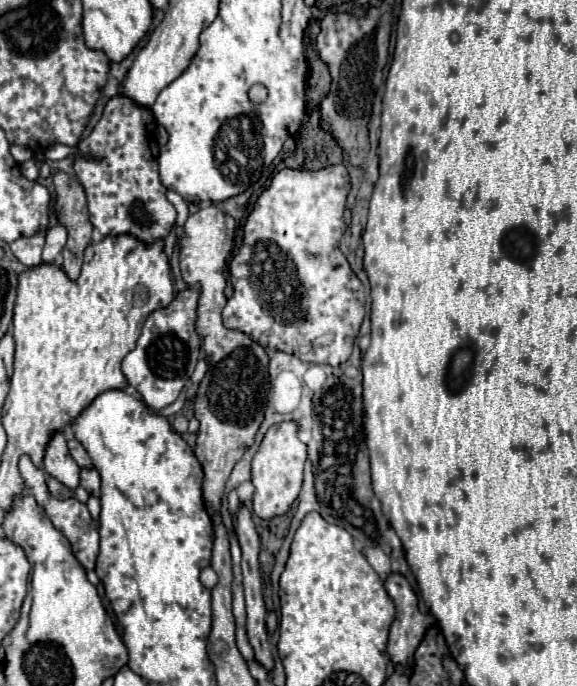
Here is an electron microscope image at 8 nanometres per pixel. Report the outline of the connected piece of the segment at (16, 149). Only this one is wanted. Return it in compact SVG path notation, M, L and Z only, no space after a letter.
M12 144L12 146L10 146L10 154L12 154L14 160L20 162L20 164L32 158L32 150L26 148L26 146L18 146L18 144Z

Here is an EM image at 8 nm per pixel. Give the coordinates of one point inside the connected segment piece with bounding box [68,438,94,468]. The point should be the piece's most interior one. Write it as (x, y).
(77, 452)

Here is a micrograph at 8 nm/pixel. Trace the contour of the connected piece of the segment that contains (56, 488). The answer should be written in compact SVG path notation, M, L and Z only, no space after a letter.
M46 478L46 486L48 486L48 490L50 490L50 494L54 496L54 498L58 498L58 500L64 500L64 498L70 498L72 496L72 492L64 486L64 484L58 484L56 482L56 478Z

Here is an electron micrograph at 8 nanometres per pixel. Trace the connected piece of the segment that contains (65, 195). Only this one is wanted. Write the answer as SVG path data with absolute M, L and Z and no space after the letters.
M66 172L54 174L54 188L56 188L56 206L62 214L62 224L68 230L68 242L62 250L64 264L62 270L70 280L80 276L82 254L90 244L92 224L88 218L88 202L82 184L68 176Z

